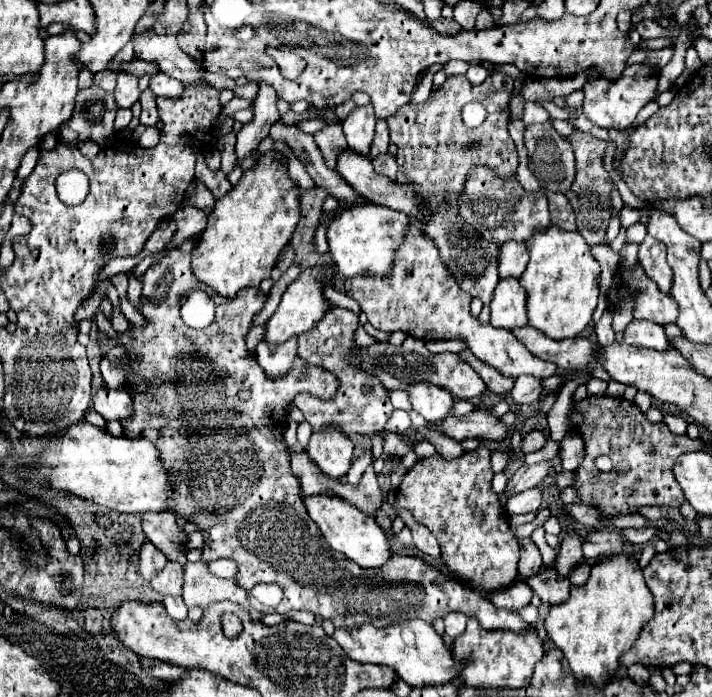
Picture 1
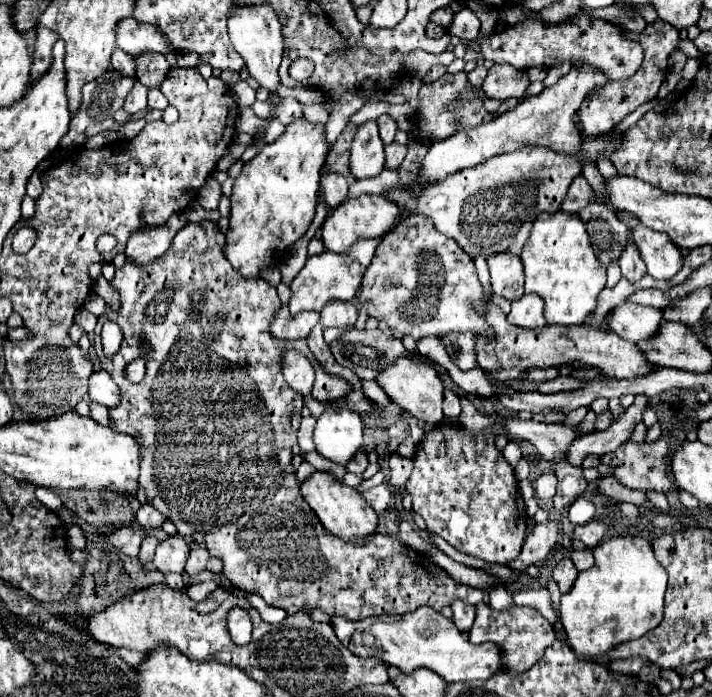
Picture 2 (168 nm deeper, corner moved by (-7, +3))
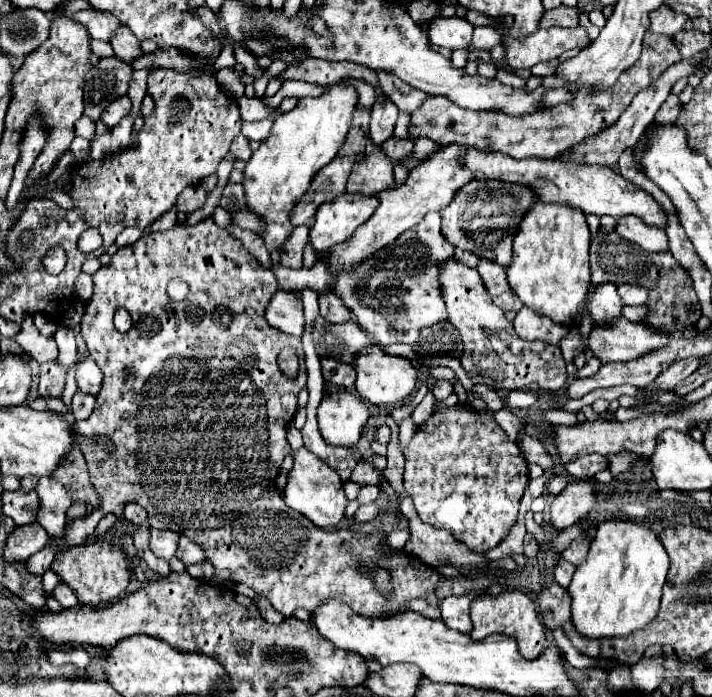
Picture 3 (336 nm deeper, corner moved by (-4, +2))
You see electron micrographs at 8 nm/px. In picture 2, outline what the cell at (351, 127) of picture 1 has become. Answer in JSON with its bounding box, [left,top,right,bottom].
[351,122,385,178]

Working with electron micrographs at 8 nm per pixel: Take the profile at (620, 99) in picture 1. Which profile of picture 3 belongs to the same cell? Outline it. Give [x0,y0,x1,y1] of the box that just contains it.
[410,33,680,159]

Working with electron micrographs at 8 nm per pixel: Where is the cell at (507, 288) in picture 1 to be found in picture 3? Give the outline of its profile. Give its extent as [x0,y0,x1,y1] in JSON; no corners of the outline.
[514,307,566,345]

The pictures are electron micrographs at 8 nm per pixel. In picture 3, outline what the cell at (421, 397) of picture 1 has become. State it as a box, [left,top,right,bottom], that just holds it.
[354,347,420,405]

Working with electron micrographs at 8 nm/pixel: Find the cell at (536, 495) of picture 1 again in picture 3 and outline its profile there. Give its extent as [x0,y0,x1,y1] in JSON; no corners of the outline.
[544,475,568,495]

